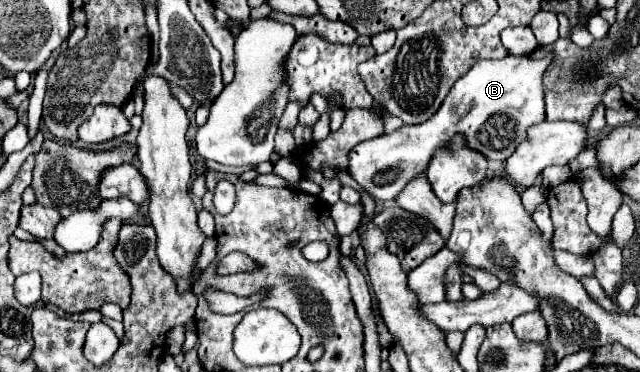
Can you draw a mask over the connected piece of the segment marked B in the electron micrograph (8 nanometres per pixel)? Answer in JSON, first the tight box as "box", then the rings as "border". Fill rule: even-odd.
{"box":[347,54,555,202],"border":[[[509,54],[501,60],[479,60],[465,76],[461,76],[453,84],[453,88],[445,96],[439,112],[435,116],[431,116],[431,120],[427,120],[425,124],[417,124],[417,126],[403,126],[401,130],[397,130],[393,134],[383,134],[383,136],[377,136],[377,138],[357,144],[349,152],[349,166],[347,166],[349,176],[355,182],[359,182],[359,186],[375,200],[381,200],[381,202],[393,200],[405,188],[405,184],[409,180],[413,180],[417,174],[427,170],[427,164],[433,158],[435,150],[439,146],[443,146],[447,140],[451,140],[457,132],[465,134],[467,144],[471,148],[475,148],[477,152],[481,152],[485,158],[507,160],[515,152],[515,146],[519,146],[523,140],[527,140],[527,130],[533,124],[545,122],[543,74],[547,72],[549,64],[553,64],[553,60],[555,60],[553,54],[547,54],[545,58],[529,58],[527,54],[523,54],[523,56]]]}

